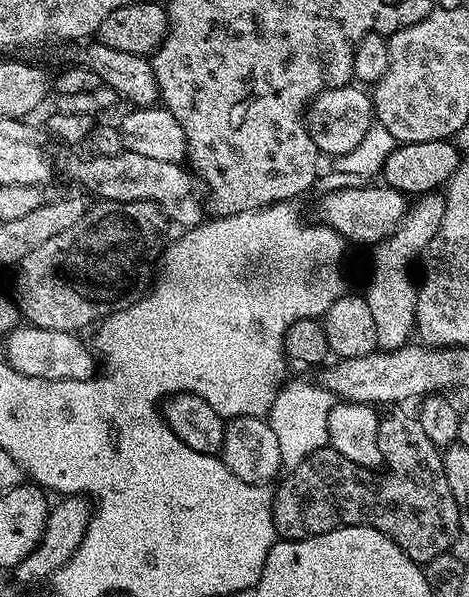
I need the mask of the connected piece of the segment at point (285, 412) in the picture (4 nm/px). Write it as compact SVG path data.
M294 379L279 390L274 404L268 412L268 422L276 441L280 444L280 457L283 468L300 465L306 455L316 453L329 444L329 411L336 404L336 396L320 382L309 383L306 379Z

